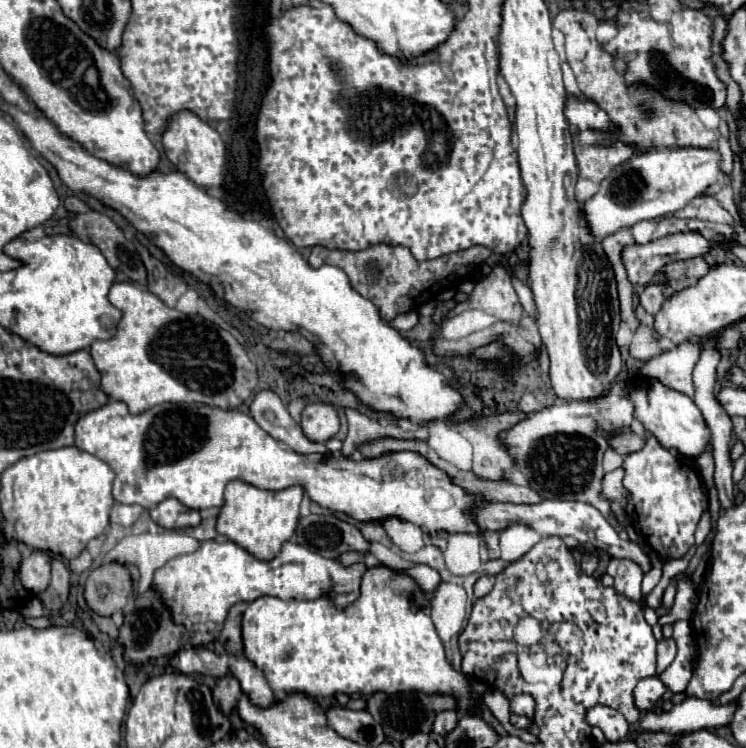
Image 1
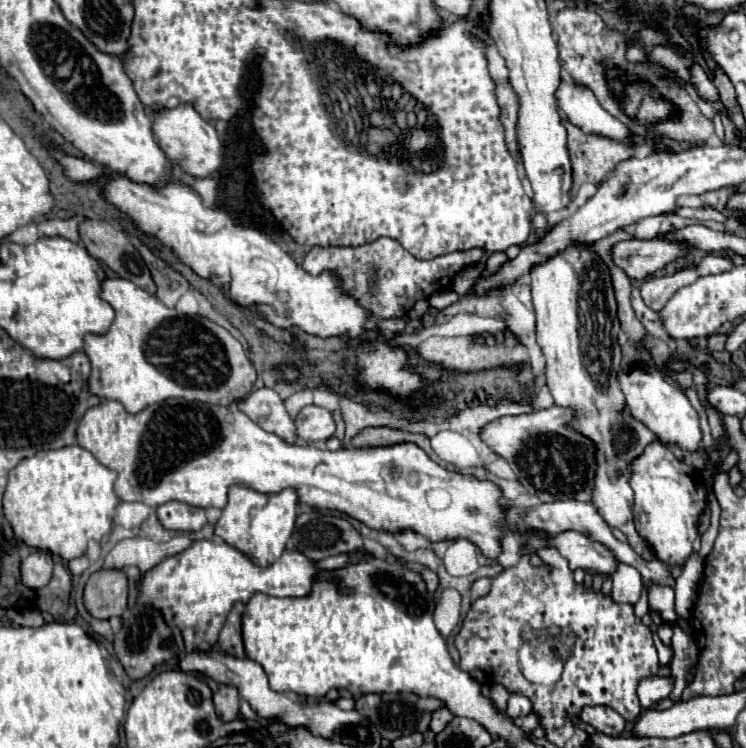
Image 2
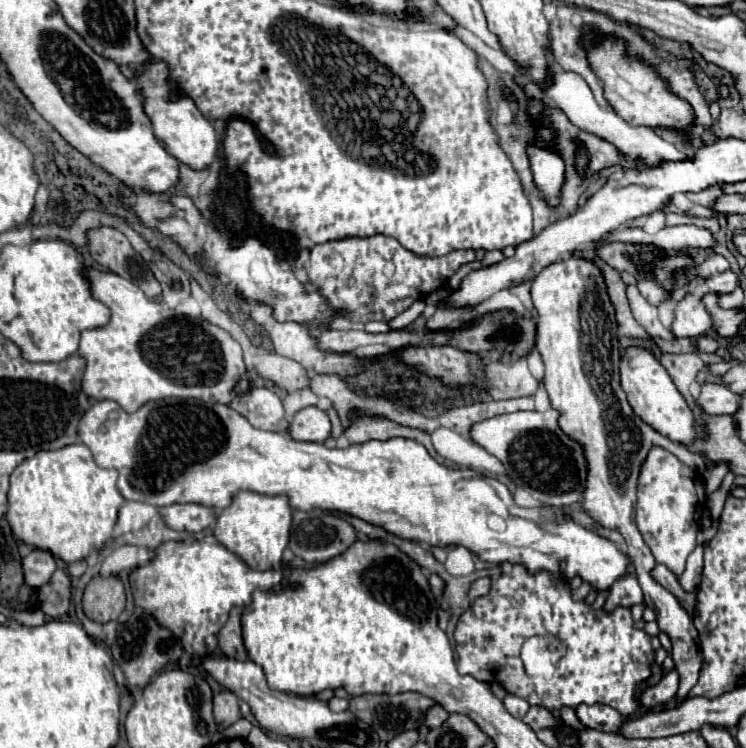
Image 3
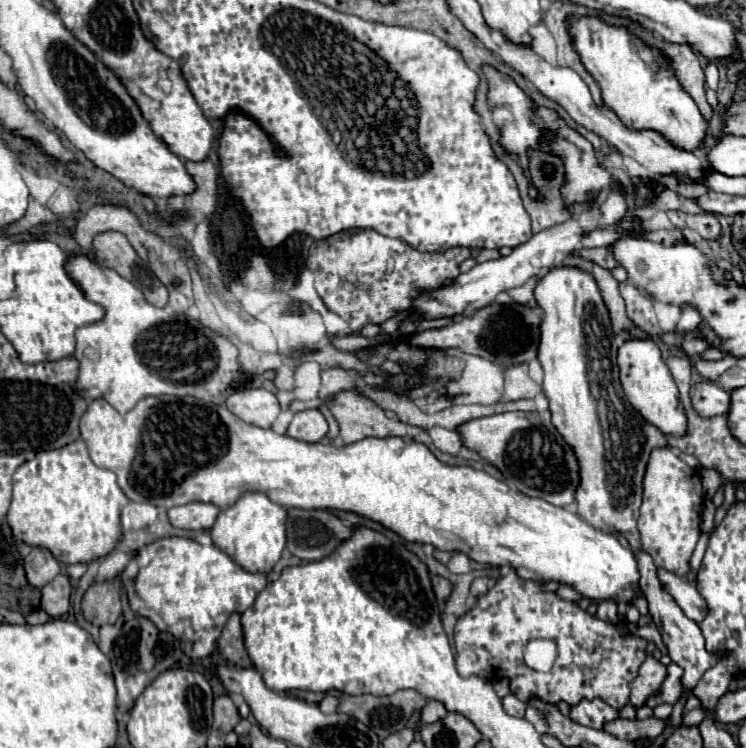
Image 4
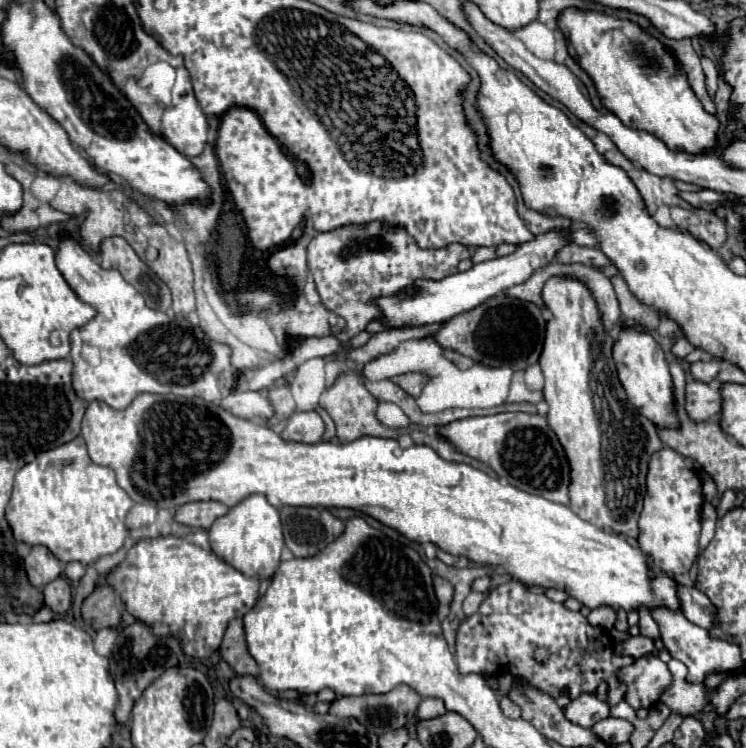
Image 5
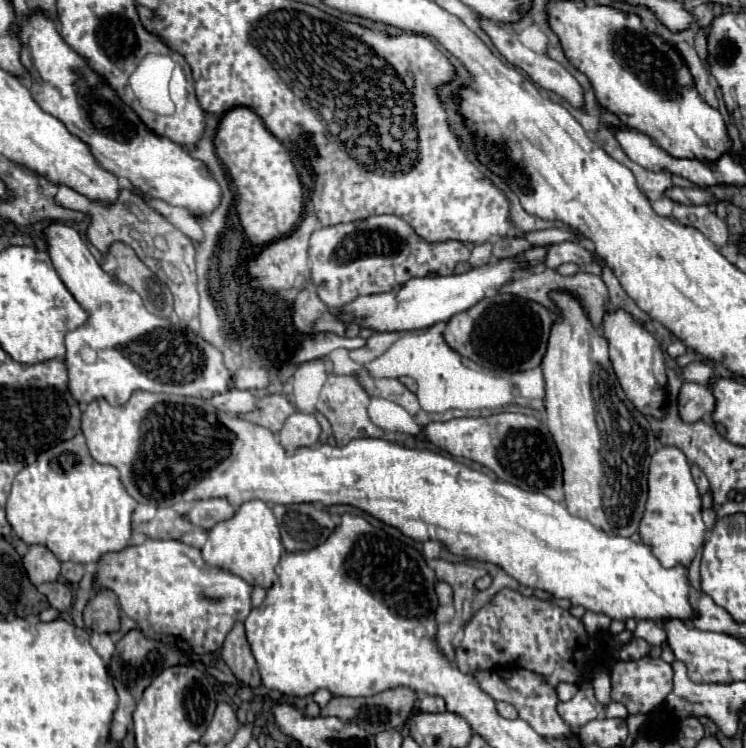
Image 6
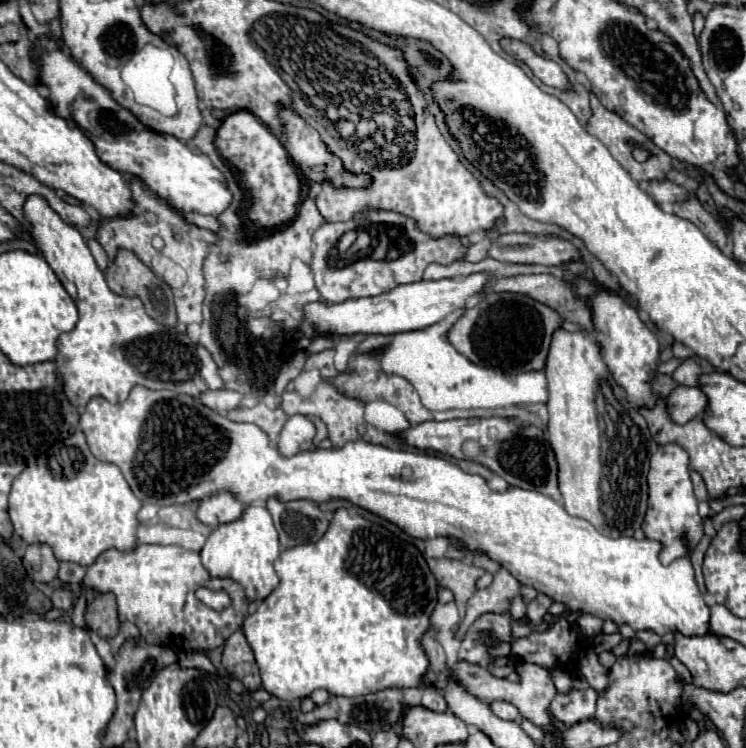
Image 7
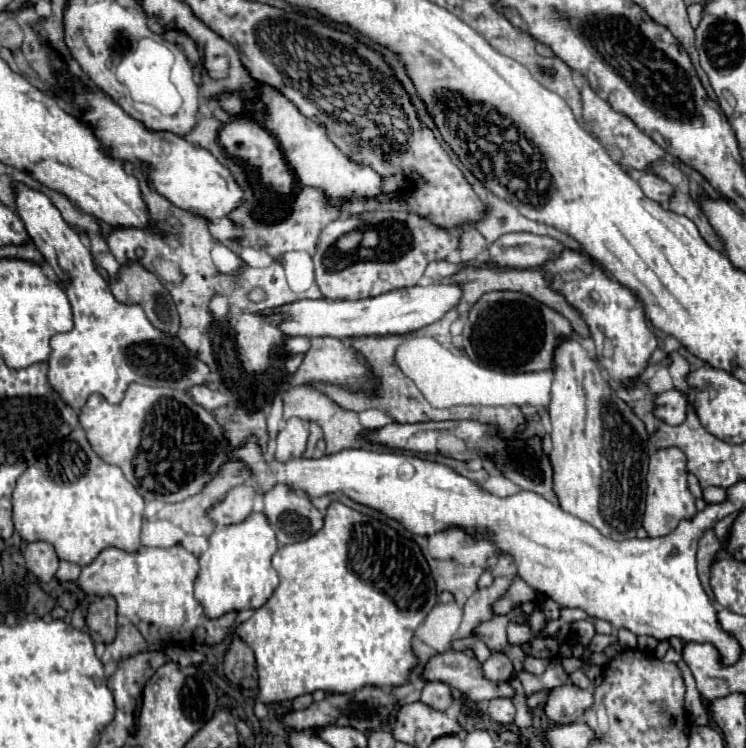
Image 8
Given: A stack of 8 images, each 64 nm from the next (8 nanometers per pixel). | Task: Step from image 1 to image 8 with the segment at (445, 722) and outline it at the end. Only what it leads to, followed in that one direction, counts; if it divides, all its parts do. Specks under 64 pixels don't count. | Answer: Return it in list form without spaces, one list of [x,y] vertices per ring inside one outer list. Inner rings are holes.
[[[428,682],[422,690],[422,702],[428,704],[430,708],[434,708],[434,710],[446,710],[454,702],[454,698],[452,698],[448,684]]]

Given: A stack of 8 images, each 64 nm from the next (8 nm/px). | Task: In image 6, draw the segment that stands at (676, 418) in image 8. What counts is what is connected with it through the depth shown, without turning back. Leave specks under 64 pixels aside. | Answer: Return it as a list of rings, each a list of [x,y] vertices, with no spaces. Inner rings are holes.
[[[684,382],[678,404],[680,404],[680,416],[684,422],[688,422],[688,420],[698,422],[714,412],[716,398],[708,386]]]

